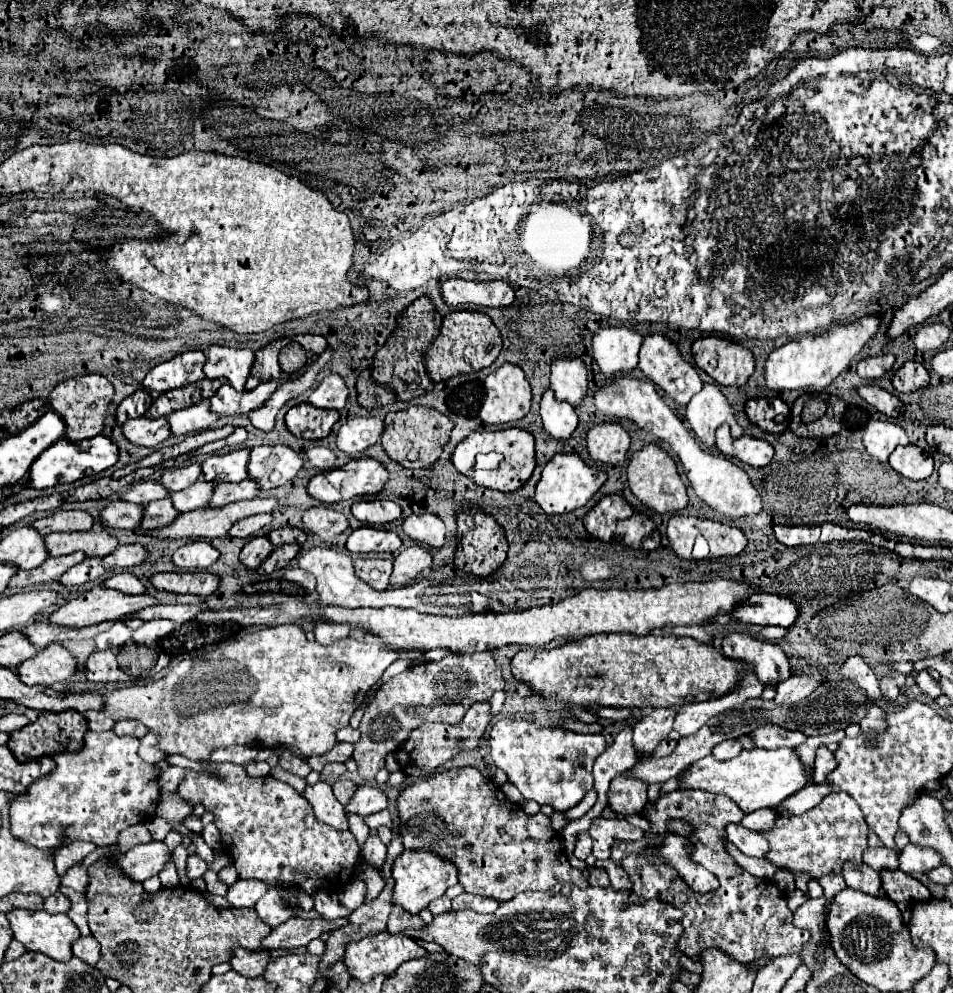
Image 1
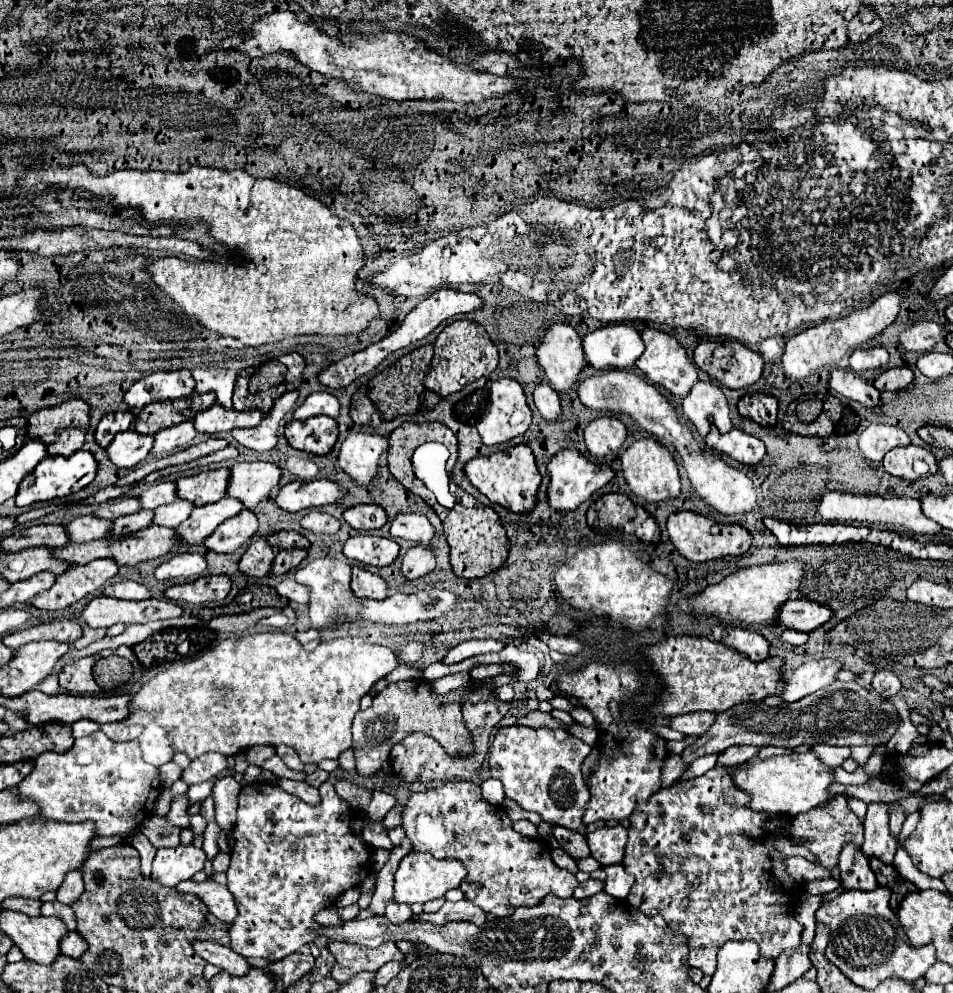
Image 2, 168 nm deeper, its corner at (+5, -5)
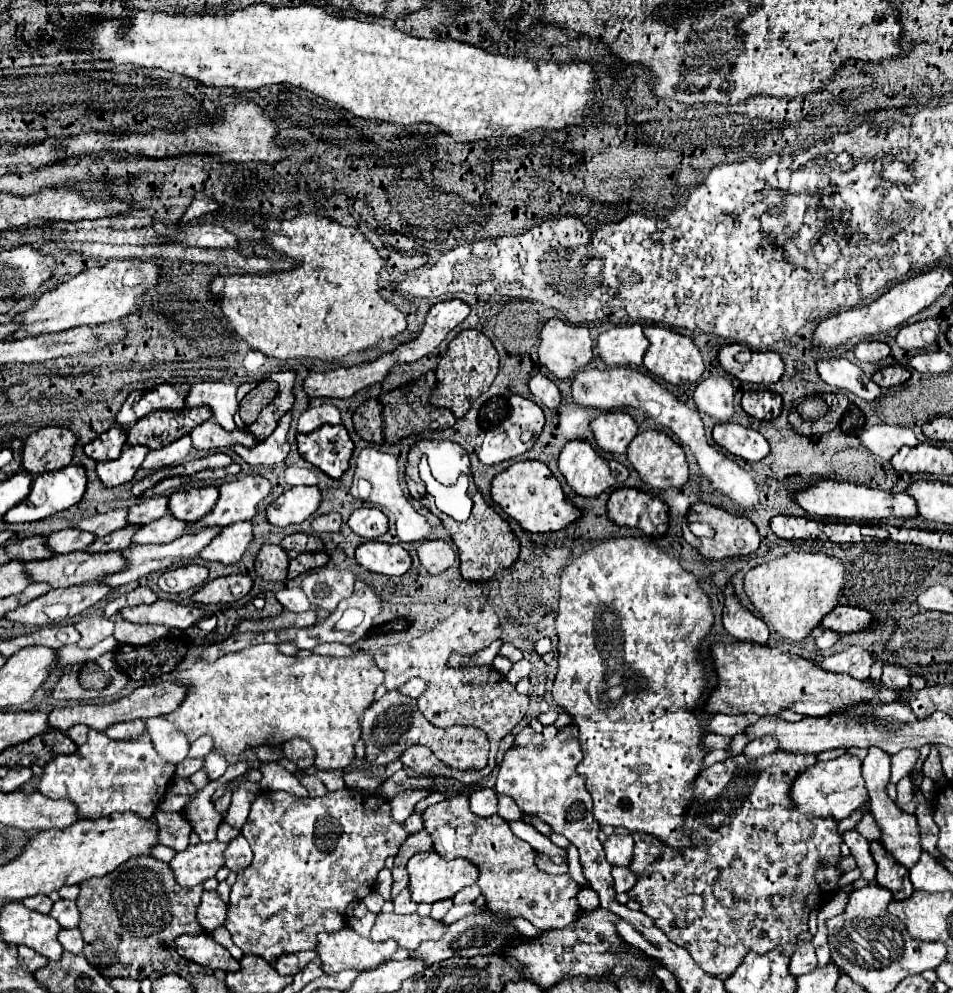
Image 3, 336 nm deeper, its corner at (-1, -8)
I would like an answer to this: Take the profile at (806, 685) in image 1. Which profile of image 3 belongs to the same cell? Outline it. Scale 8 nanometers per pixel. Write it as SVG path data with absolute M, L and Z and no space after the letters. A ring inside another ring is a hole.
M848 647L840 653L824 657L820 667L824 671L850 675L854 679L868 679L872 663L874 663L874 659L868 655L868 651L864 651L862 647Z

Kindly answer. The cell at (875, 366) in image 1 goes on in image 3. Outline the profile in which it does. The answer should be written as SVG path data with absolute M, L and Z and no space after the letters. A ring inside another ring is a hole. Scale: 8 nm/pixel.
M862 341L856 345L854 355L858 361L868 361L868 363L878 363L884 357L890 355L890 347L882 341Z

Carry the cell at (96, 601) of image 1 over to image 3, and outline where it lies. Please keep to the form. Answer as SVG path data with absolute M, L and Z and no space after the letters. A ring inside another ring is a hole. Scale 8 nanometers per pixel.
M158 599L152 605L138 605L138 607L124 607L118 611L120 619L130 623L150 623L150 625L166 625L176 629L186 629L198 619L204 617L204 611L194 605L180 605L174 601Z

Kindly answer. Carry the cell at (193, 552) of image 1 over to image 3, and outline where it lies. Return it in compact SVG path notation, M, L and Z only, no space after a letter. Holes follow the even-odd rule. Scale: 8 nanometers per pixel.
M192 563L192 565L184 565L184 567L162 573L158 579L158 587L168 593L182 593L190 587L202 585L206 579L208 579L206 567Z

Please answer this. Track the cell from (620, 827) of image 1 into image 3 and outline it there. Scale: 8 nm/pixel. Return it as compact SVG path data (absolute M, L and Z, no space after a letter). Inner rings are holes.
M610 835L604 841L604 851L606 859L614 867L628 867L632 861L632 851L634 851L634 841L632 835Z

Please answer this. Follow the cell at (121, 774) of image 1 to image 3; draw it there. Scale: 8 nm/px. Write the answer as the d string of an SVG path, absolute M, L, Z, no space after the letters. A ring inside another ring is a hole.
M90 729L88 741L72 755L56 755L46 763L38 791L50 799L70 799L82 819L102 819L110 813L132 811L150 819L168 789L174 765L162 761L154 751L148 731L132 741L114 741L100 731Z

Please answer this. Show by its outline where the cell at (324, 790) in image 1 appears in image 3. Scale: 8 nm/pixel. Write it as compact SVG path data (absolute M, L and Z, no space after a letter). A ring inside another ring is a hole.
M276 761L266 763L260 767L260 771L264 775L260 781L262 789L282 789L294 797L308 797L306 787L302 787L302 783L290 771L286 771L280 763Z

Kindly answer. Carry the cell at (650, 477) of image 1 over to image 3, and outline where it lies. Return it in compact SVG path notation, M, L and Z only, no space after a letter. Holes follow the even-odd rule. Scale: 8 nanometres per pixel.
M648 429L644 433L638 433L630 441L626 455L628 455L628 461L632 463L632 467L638 471L640 479L654 491L676 489L676 487L686 485L686 481L688 481L688 463L686 463L686 455L684 455L682 447L660 431Z

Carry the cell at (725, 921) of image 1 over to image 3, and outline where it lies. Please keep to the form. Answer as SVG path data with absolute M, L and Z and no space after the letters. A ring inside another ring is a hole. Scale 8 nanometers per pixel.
M776 749L772 755L764 755L760 759L746 759L744 755L736 755L736 757L730 757L722 763L716 763L716 765L704 769L698 775L698 779L694 781L694 787L692 787L694 797L692 797L688 813L684 815L684 835L688 835L692 839L694 847L684 847L684 851L674 851L672 847L666 847L666 843L658 843L658 839L654 839L654 835L632 833L636 849L634 849L634 859L630 863L630 869L638 875L638 883L636 883L636 887L632 887L628 891L630 899L638 901L642 905L642 911L648 917L652 917L654 923L658 925L658 929L666 931L666 935L670 939L674 939L674 943L678 943L680 947L686 947L686 951L690 951L690 955L698 963L698 967L702 967L708 975L730 975L730 971L734 971L742 963L742 957L750 949L756 953L768 953L772 949L782 949L784 955L792 955L796 937L808 929L808 913L812 911L812 907L826 904L838 892L838 877L842 873L836 869L836 863L840 859L842 837L838 835L836 819L802 815L794 809L790 811L790 799L788 799L790 783L794 781L798 771L804 771L806 767L814 765L814 761L816 761L814 755L794 755L794 753L784 753L784 751Z

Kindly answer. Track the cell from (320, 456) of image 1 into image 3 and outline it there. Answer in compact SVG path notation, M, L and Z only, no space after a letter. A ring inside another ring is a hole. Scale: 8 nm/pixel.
M290 465L290 467L286 467L284 477L286 477L286 483L290 487L294 487L294 485L316 485L318 483L316 473L312 469L304 469L304 467L292 467Z

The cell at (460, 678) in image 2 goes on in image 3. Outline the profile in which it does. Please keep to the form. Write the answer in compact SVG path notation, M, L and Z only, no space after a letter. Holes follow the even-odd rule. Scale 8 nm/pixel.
M410 679L404 687L400 687L400 693L406 693L406 695L412 695L414 699L418 699L426 689L428 689L426 681L422 681L422 679Z

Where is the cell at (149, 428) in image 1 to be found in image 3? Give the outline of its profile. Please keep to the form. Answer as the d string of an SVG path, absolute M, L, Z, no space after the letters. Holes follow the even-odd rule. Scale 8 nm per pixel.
M126 447L116 461L98 463L96 473L98 473L100 481L106 487L116 487L116 485L132 481L134 473L140 469L148 451L150 451L148 447Z

